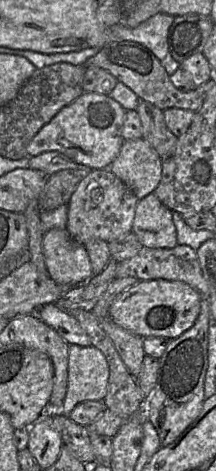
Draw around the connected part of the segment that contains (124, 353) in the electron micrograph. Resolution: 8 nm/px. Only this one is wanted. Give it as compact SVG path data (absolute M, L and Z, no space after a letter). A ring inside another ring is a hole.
M132 276L115 278L91 310L100 326L113 341L118 354L133 377L137 377L142 368L145 357L144 338L117 325L112 320L109 309L119 294L138 281L137 278Z

